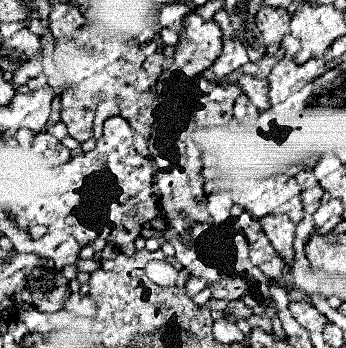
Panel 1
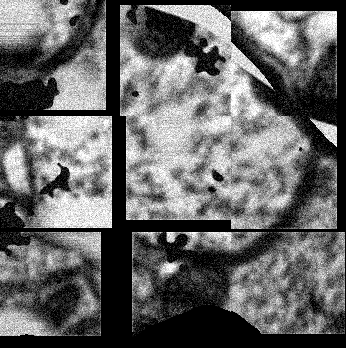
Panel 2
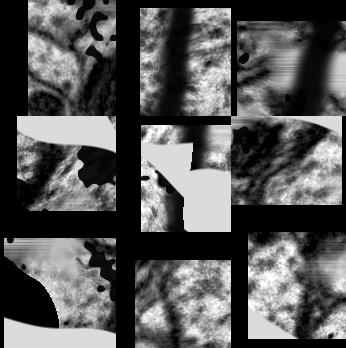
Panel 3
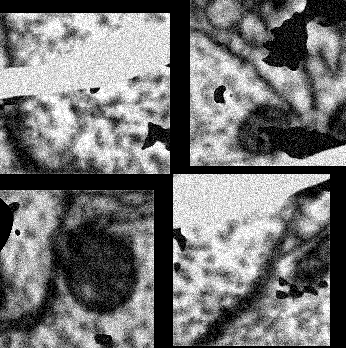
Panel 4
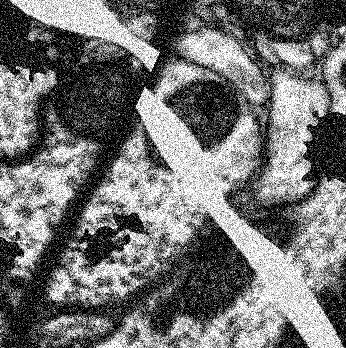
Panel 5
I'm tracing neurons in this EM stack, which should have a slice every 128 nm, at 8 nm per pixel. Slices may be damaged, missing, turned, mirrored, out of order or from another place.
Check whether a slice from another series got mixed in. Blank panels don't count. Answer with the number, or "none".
1

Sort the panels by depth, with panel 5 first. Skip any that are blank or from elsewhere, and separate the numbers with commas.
5, 4, 2, 3

